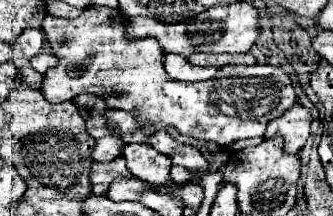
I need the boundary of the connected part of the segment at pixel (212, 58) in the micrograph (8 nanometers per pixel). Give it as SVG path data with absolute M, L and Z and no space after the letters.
M190 54L186 56L196 66L226 66L226 64L256 64L256 58L248 54Z

